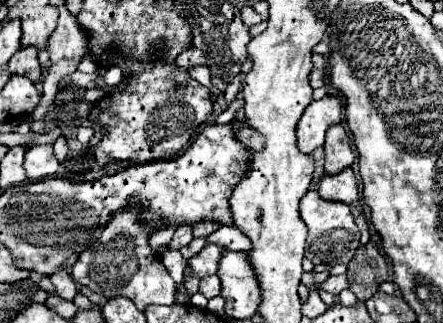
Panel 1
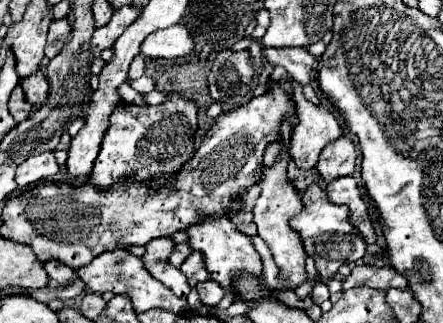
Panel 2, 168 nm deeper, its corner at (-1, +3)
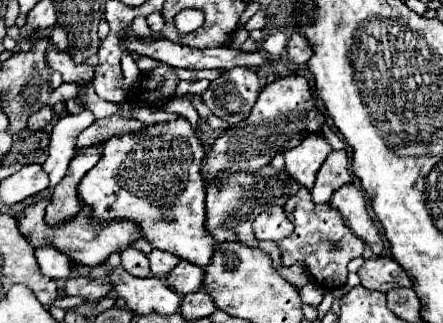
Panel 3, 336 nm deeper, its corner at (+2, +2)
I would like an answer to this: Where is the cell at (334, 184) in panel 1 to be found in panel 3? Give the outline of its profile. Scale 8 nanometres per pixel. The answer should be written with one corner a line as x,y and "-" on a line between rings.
342,185
340,189
336,189
332,193
332,199
330,199
330,205
340,209
340,213
344,215
344,221
346,225
366,243
370,245
370,249
380,255
384,245
382,245
382,239
380,239
380,233
378,229
374,227
368,211
366,211
366,201
362,197
362,193
358,191
358,187
354,185

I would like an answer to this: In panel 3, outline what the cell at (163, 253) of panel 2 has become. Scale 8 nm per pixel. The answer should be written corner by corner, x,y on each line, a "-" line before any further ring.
130,247
130,249
122,251
120,255
122,255
122,267
124,267
130,275
134,275
134,277
148,277
148,275
150,275
148,257
146,257
142,251

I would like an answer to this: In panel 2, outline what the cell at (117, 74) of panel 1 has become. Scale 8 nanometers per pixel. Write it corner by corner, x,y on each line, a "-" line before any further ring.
144,74
141,78
138,78
137,80
131,81
127,78
126,83
142,94
155,90
157,82
156,79

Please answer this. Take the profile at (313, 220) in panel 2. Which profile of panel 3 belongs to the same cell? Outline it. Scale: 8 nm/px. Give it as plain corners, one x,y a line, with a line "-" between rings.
300,187
296,195
288,199
284,205
284,211
288,219
294,225
294,233
286,237
284,241
278,243
282,251
282,263
284,265
294,265
294,263
304,263
312,277
326,289
338,289
346,283
348,275
348,261
354,257
360,257
364,251
364,243
344,225
344,219
338,209
334,209
330,203
316,205
310,197
310,191

